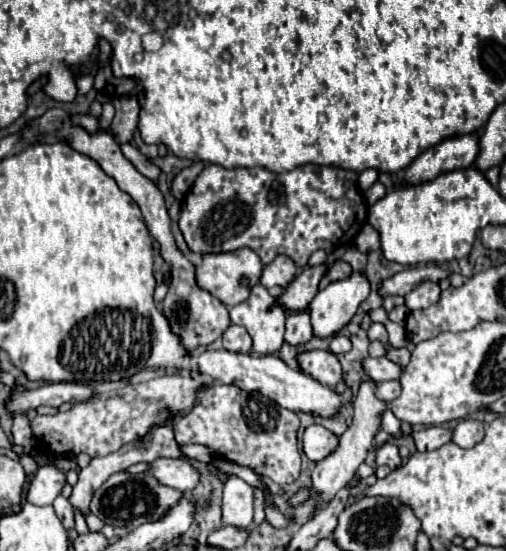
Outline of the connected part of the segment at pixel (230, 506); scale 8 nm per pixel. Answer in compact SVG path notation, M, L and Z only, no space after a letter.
M231 477L223 487L221 521L233 525L253 523L253 487L239 477Z

